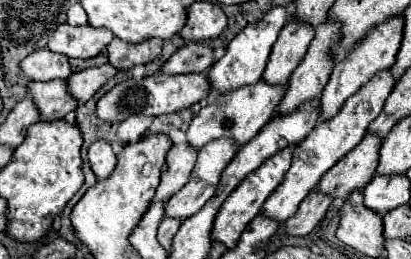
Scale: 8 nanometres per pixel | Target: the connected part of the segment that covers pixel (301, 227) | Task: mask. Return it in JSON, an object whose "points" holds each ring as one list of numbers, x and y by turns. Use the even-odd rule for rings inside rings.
{"points":[[312,191,298,207,296,215,292,215,284,225,286,225,286,233,288,235,296,235,296,237,304,237,308,235,326,215,328,205,332,203,330,197,320,195,316,191]]}

